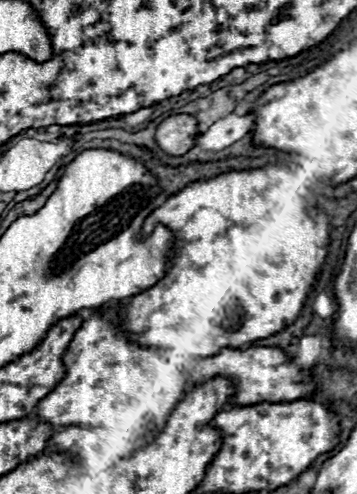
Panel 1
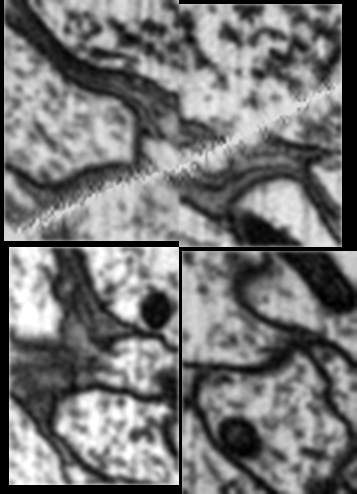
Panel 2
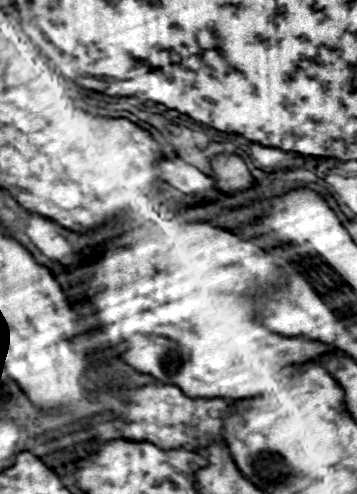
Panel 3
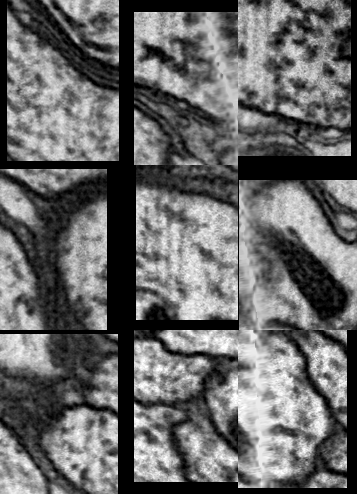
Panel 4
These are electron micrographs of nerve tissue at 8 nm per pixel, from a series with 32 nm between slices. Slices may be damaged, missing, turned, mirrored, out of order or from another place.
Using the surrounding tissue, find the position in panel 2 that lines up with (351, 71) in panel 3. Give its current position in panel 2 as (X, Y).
(323, 73)

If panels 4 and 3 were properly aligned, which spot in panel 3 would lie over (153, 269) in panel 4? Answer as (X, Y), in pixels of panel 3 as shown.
(165, 313)

